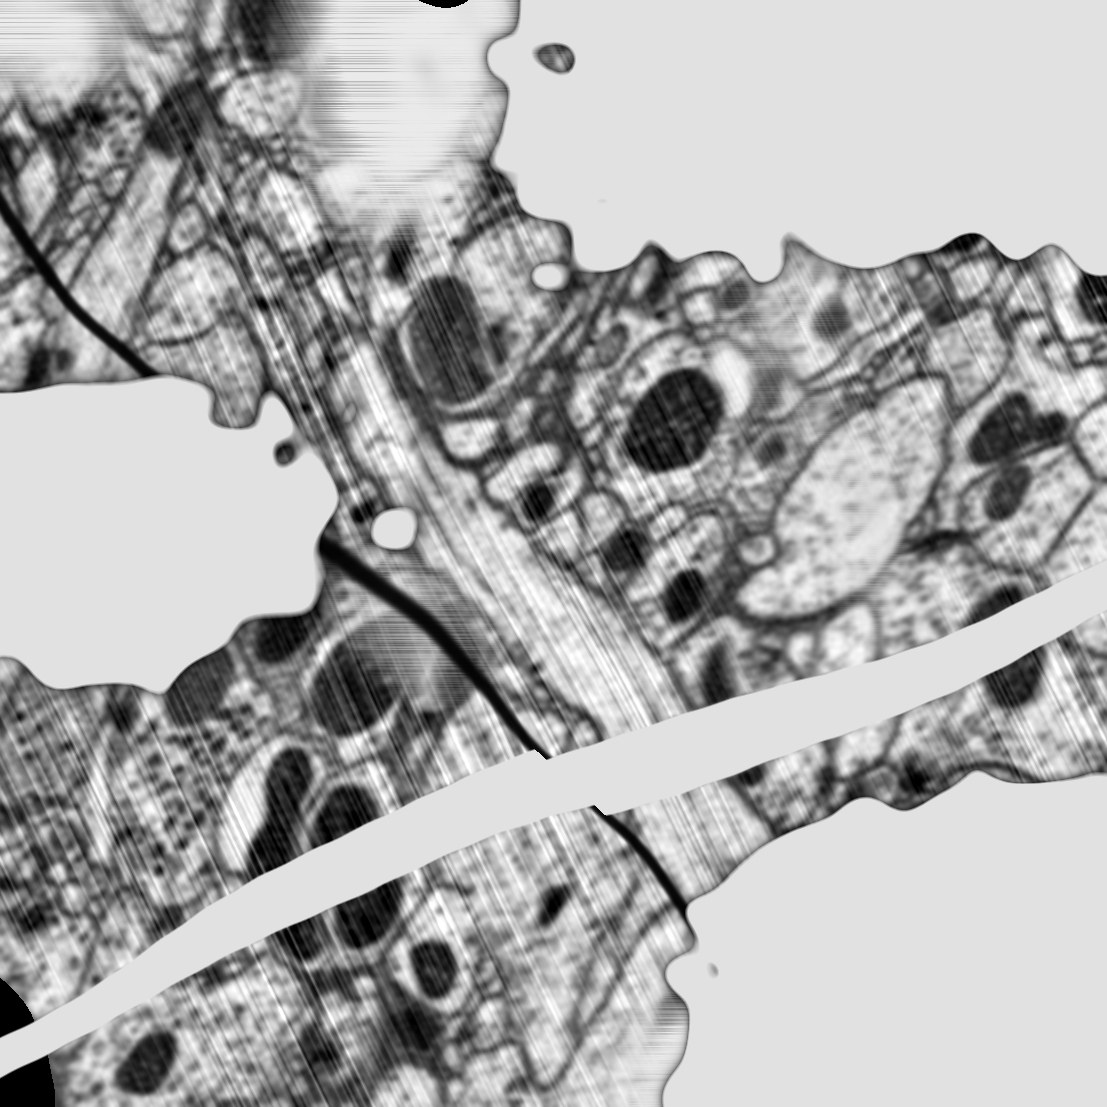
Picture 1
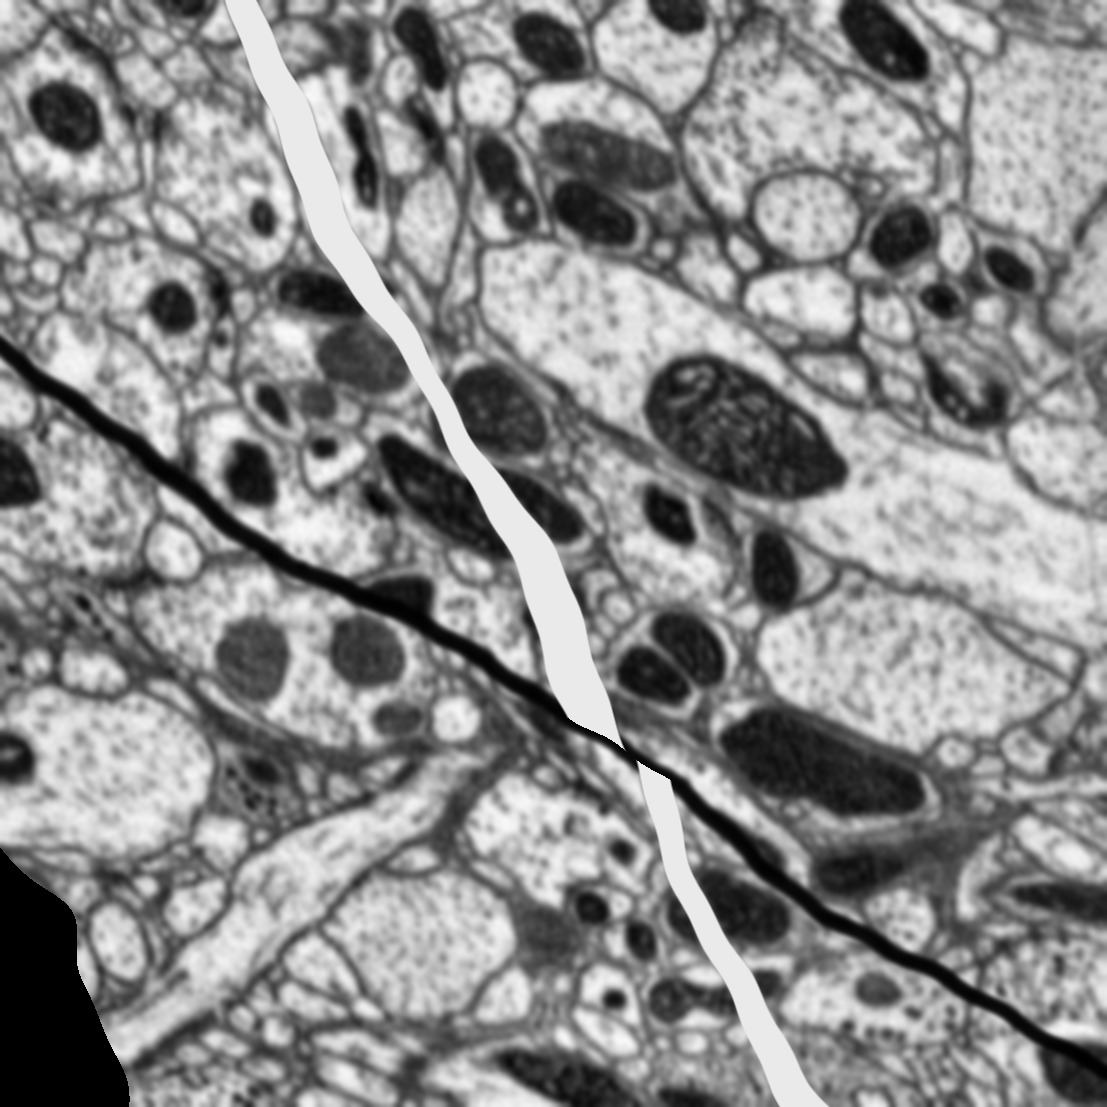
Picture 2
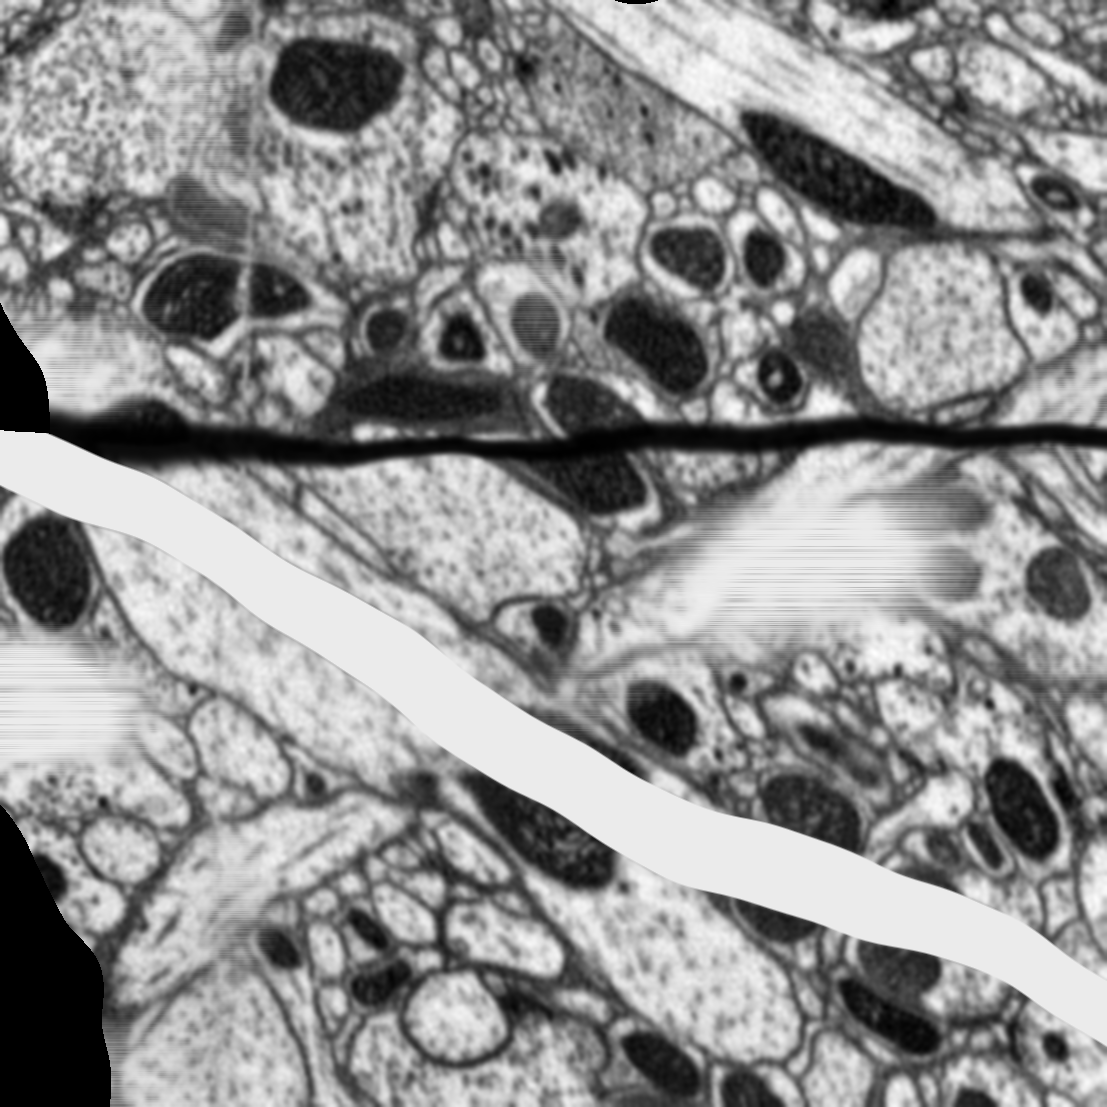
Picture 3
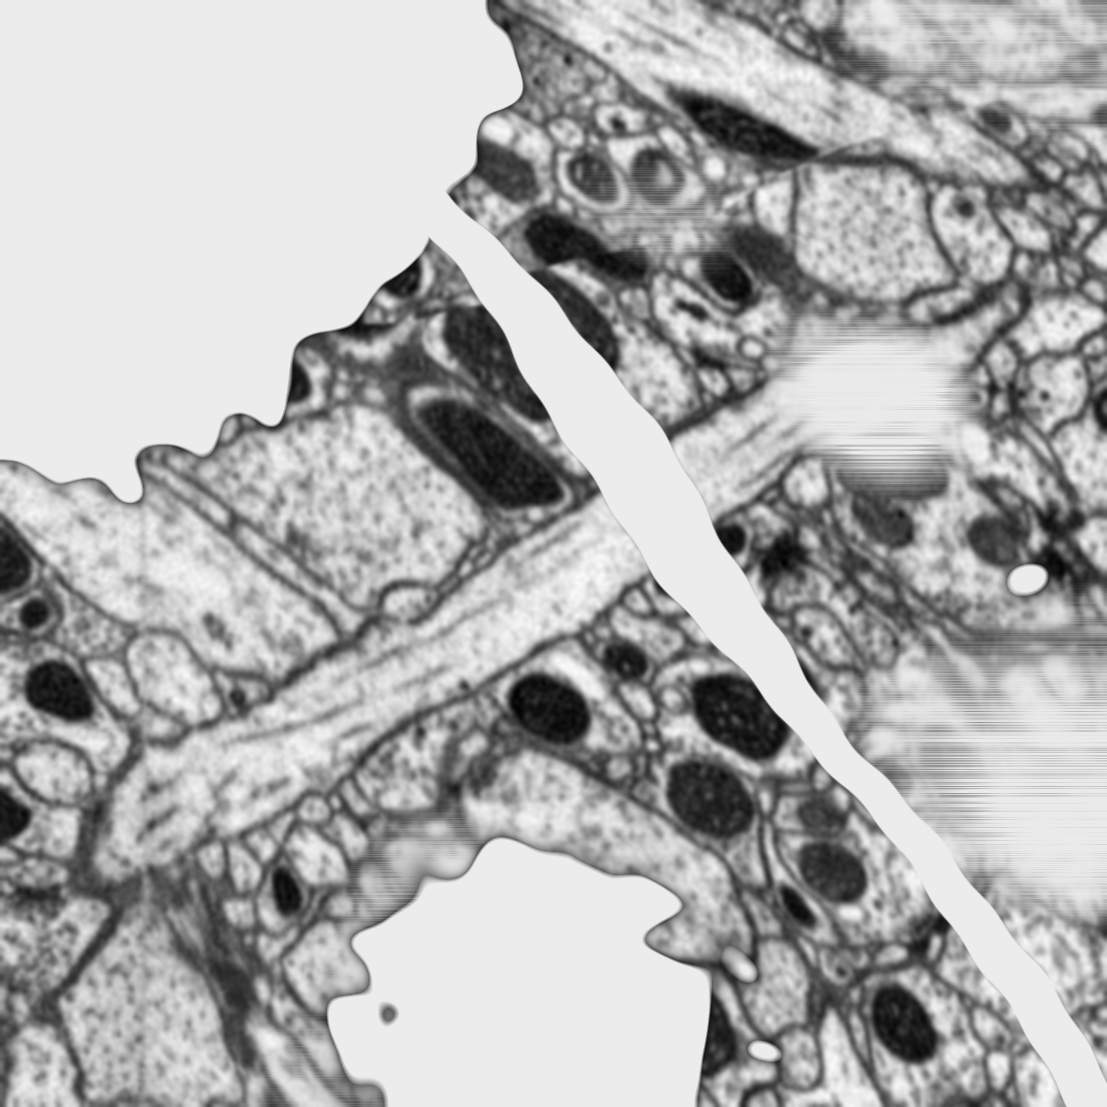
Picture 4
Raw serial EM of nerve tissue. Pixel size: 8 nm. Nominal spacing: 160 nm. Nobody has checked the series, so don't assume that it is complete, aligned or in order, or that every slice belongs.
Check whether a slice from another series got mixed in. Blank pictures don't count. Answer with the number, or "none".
none

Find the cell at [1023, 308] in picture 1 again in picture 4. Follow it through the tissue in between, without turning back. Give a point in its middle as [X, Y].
[797, 1049]

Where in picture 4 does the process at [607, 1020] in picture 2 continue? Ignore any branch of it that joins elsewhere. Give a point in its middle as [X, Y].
[674, 138]

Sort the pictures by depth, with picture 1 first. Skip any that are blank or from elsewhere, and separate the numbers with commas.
1, 4, 3, 2

